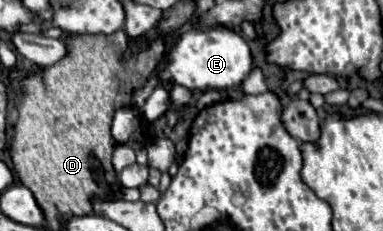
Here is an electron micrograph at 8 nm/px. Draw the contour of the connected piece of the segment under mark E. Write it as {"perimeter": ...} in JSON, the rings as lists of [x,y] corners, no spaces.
{"perimeter":[[[216,27],[204,31],[192,29],[182,33],[176,45],[170,49],[160,79],[164,85],[168,79],[174,79],[176,83],[188,87],[190,91],[208,91],[208,89],[224,91],[238,87],[248,77],[250,69],[252,69],[252,55],[242,35],[234,33],[228,27]]]}

